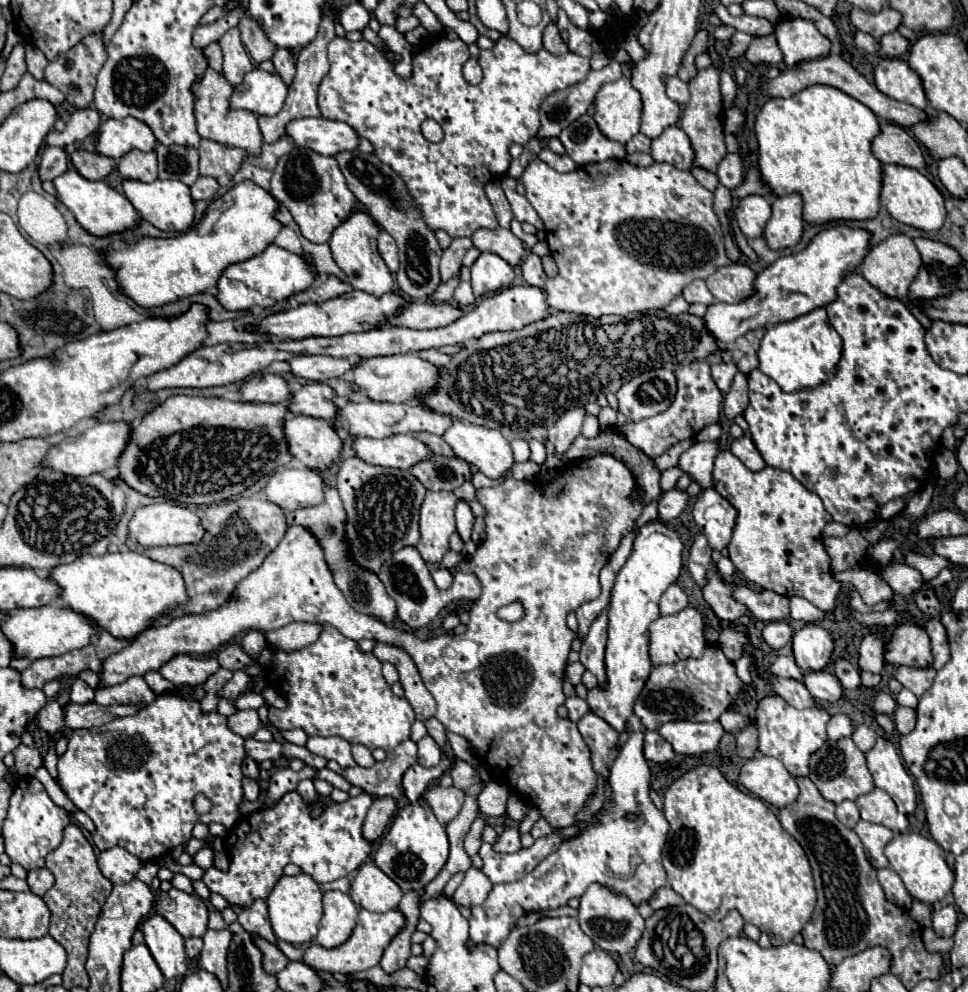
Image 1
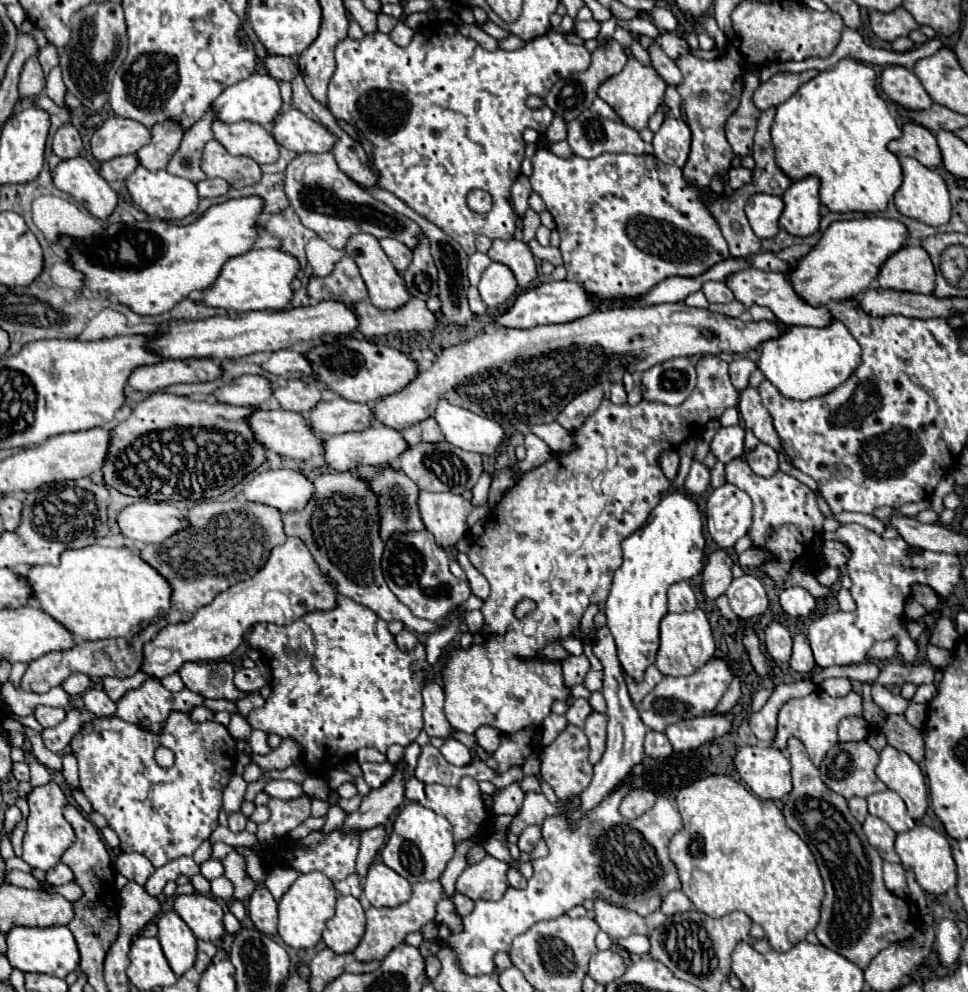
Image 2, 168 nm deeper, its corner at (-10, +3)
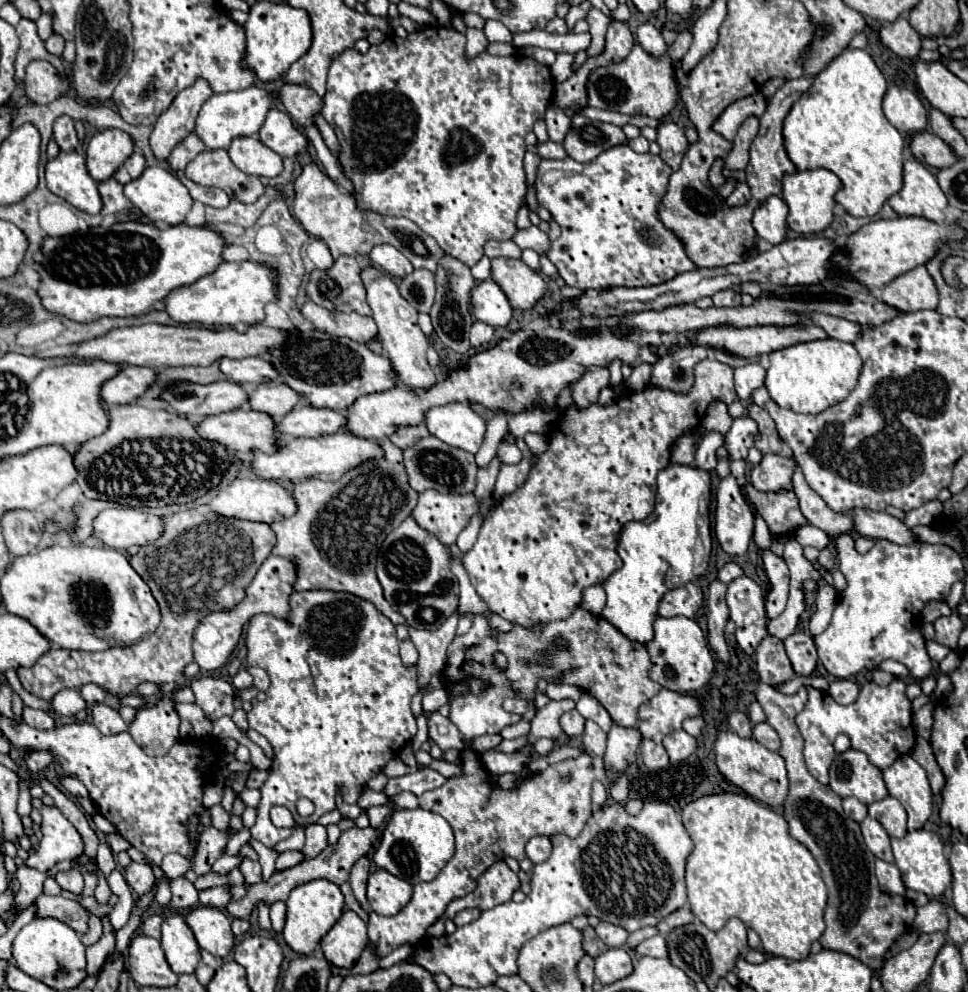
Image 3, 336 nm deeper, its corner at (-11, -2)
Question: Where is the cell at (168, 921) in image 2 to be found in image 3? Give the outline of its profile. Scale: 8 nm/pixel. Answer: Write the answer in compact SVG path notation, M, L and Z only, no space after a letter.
M177 914L165 918L161 932L163 932L161 946L171 970L175 974L195 972L201 956L199 956L199 946L195 942L195 936L191 934L191 928L187 926L185 918Z

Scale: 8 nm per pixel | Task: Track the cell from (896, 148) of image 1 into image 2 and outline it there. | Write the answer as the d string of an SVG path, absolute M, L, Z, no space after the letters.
M906 123L902 127L902 137L892 141L888 149L898 157L914 157L922 165L934 169L942 163L942 155L936 137L918 123Z

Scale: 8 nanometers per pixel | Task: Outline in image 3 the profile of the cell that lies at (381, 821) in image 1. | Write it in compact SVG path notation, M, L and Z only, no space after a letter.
M363 856L355 862L355 866L351 868L351 874L349 874L349 880L351 880L351 888L353 888L353 894L355 898L361 902L363 908L367 908L367 898L365 898L365 884L367 884L367 878L369 878L369 858Z

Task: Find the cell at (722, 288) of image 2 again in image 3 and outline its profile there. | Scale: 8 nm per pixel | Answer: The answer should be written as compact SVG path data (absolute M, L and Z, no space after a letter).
M721 290L721 292L715 292L711 298L715 306L723 306L723 308L735 308L741 304L741 296L735 290Z

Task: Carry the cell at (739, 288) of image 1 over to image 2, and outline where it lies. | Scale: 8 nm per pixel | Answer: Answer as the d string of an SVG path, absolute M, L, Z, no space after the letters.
M744 269L738 271L734 275L728 277L726 285L732 289L732 293L736 295L738 301L742 301L746 307L752 305L764 305L768 307L784 325L806 325L806 327L828 327L834 317L828 311L826 305L820 307L812 307L810 303L802 301L802 297L796 295L796 291L792 289L790 281L786 275L782 273L764 273L760 269Z

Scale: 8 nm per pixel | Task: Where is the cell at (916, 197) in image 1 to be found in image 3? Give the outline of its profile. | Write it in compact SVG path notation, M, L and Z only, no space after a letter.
M915 158L905 160L903 188L889 198L889 204L899 216L921 216L937 224L945 220L949 206L935 174Z

